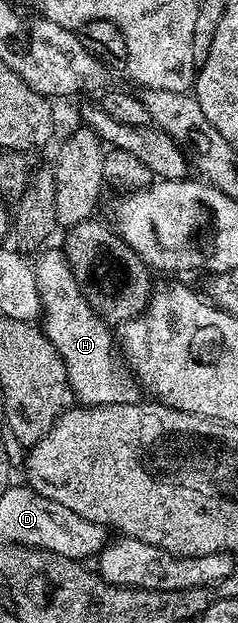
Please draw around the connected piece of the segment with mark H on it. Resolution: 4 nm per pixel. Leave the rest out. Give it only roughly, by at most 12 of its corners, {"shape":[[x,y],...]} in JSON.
{"shape":[[62,252],[33,265],[41,328],[83,407],[136,404]]}

